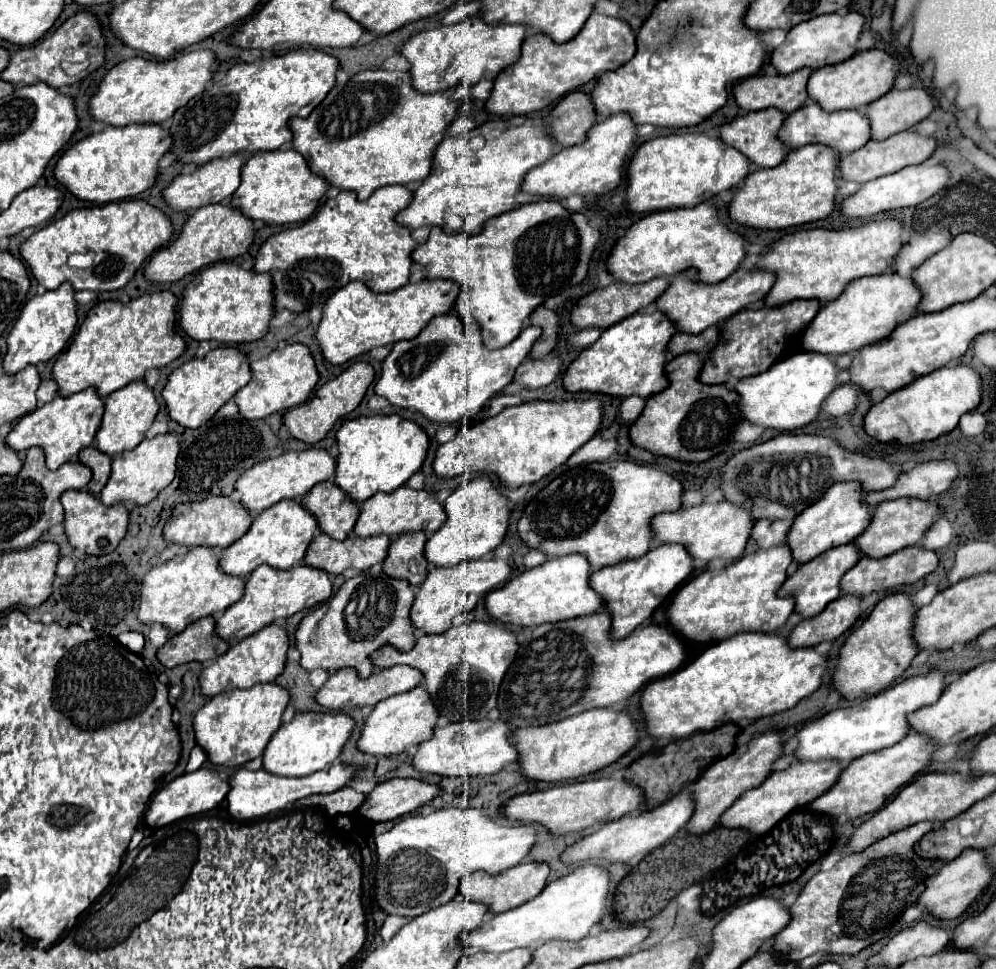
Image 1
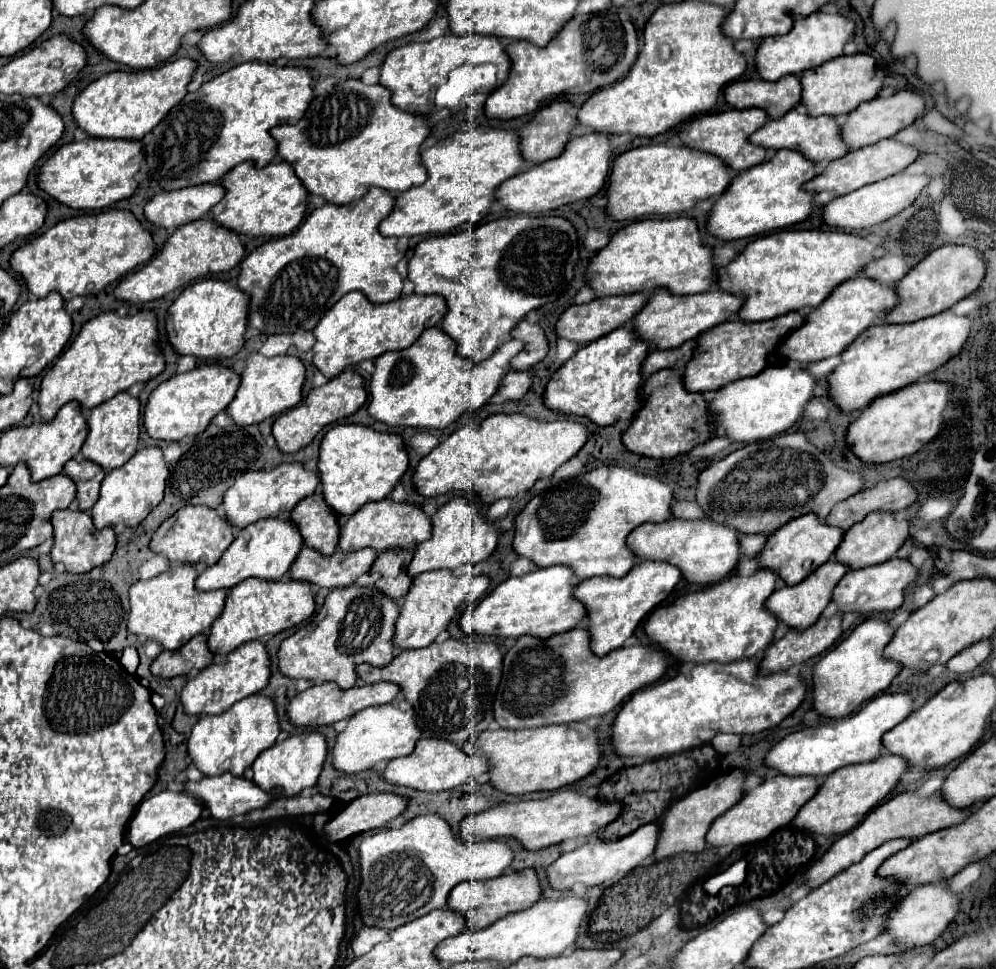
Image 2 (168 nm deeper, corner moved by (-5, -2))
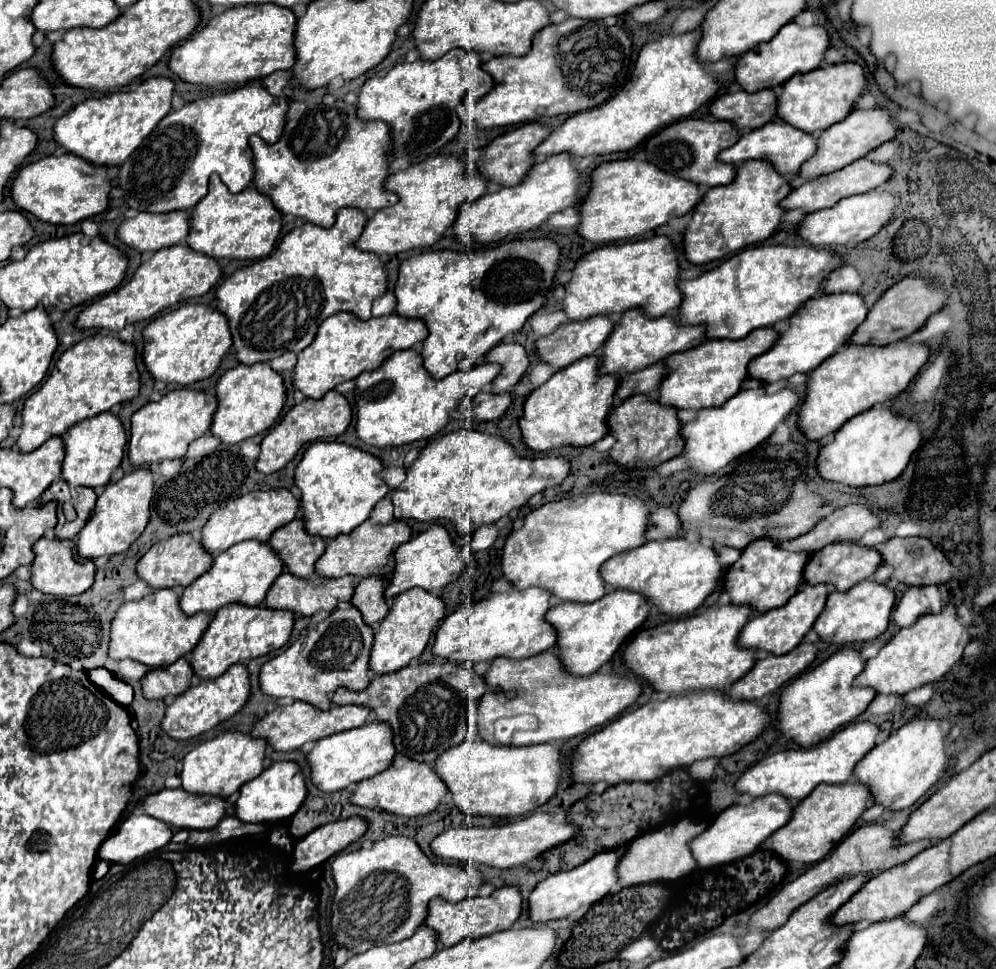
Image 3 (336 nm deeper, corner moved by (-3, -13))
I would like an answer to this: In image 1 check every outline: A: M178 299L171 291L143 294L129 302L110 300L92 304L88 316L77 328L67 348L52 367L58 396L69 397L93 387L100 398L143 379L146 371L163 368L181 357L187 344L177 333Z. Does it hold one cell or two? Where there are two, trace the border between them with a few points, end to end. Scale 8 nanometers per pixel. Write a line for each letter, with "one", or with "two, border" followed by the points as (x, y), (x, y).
A: one

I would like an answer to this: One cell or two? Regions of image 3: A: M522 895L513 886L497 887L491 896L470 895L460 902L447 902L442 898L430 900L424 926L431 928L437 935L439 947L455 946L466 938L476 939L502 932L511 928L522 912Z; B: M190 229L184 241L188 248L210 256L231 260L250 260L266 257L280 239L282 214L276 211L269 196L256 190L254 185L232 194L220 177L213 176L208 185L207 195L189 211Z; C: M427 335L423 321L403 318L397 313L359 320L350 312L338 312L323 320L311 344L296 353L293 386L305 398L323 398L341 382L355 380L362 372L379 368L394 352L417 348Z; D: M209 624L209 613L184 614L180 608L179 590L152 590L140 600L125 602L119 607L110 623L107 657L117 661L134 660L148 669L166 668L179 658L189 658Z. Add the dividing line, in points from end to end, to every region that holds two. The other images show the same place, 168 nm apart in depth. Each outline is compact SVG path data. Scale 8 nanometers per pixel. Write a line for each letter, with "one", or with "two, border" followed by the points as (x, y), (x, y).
A: one
B: one
C: one
D: one

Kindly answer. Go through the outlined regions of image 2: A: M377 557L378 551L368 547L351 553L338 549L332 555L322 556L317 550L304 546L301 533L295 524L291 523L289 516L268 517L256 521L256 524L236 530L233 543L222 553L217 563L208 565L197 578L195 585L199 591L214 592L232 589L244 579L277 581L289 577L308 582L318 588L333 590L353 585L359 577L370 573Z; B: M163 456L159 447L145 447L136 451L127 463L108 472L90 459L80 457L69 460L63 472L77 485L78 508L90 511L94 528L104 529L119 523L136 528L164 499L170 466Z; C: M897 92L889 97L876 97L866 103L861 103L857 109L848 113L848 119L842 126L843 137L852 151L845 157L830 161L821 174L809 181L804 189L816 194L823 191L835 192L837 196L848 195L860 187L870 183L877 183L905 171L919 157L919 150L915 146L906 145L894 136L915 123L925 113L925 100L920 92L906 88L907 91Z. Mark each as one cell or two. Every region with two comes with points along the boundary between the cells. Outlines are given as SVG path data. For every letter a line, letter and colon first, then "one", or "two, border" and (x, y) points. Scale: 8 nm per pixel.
A: two, border (304, 547), (298, 552), (290, 565), (288, 570), (289, 576)
B: two, border (106, 472), (100, 483), (98, 498), (90, 510)
C: two, border (893, 137), (883, 138), (872, 144), (852, 150)

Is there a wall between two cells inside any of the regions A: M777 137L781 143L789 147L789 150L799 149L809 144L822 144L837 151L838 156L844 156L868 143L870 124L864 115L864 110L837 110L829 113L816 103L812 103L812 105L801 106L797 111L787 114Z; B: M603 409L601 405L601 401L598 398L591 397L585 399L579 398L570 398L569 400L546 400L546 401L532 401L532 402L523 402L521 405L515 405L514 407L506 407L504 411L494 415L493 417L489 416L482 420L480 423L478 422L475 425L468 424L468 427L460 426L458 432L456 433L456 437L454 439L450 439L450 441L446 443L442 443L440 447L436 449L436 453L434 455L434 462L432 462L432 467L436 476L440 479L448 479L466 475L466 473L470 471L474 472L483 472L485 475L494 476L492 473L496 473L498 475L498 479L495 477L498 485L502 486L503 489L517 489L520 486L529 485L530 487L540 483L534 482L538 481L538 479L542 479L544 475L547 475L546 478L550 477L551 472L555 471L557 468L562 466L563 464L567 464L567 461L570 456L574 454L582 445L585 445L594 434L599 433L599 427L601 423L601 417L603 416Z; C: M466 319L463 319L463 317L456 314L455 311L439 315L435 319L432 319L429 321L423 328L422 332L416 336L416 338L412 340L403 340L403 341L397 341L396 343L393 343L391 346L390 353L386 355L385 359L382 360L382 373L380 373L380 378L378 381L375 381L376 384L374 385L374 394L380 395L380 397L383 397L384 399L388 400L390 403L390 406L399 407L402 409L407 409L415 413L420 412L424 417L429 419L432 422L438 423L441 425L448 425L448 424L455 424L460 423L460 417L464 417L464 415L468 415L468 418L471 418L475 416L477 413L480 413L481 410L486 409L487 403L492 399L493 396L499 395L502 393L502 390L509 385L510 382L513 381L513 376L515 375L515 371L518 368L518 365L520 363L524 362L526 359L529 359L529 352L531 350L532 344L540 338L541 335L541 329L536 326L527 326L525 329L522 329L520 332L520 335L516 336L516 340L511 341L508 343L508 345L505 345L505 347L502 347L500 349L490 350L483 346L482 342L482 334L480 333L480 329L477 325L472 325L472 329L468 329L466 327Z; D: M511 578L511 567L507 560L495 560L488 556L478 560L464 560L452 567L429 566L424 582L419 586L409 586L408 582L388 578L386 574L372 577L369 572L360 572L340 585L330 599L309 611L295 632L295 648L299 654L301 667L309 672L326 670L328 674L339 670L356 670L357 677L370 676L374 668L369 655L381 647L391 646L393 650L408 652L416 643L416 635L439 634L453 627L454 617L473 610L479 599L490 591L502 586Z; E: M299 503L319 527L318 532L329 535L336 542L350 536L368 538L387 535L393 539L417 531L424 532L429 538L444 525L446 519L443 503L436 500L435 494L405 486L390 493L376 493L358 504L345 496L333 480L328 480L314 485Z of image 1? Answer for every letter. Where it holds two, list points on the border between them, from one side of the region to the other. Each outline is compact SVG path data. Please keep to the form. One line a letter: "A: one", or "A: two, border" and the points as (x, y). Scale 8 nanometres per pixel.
A: one
B: one
C: one
D: two, border (415, 587), (412, 601), (408, 608), (408, 622), (416, 633)
E: two, border (359, 504), (357, 518), (351, 528), (351, 535)

